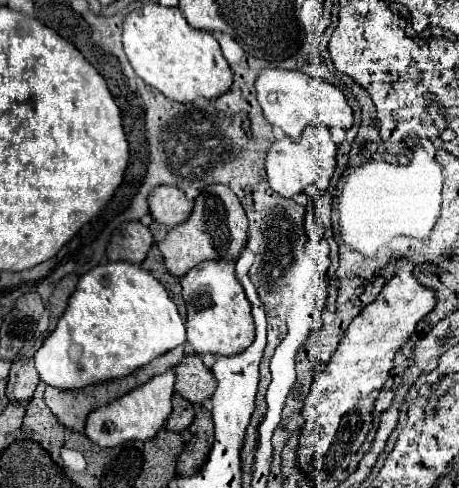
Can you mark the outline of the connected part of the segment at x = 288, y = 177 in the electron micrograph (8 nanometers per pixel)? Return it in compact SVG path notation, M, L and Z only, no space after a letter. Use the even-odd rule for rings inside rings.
M322 125L308 127L306 131L302 131L300 139L284 137L276 141L266 153L266 173L268 173L270 187L284 197L294 197L296 193L306 191L308 185L320 179L320 191L322 189L326 191L336 167L336 149L338 145L332 141L328 127L322 127Z

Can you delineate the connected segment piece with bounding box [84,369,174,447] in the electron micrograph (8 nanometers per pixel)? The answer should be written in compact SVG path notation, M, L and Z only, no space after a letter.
M170 369L162 375L154 375L142 387L128 391L126 395L114 399L112 403L90 411L86 417L84 433L98 447L116 447L116 445L120 445L124 441L132 441L132 439L150 439L164 425L166 417L172 411L172 403L170 403L172 393L174 393L174 371Z

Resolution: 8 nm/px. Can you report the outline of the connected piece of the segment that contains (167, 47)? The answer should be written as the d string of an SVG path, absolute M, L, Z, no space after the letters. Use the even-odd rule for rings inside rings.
M146 3L142 9L128 13L124 17L122 43L136 75L172 101L190 103L196 97L214 99L232 85L232 71L222 57L218 41L210 31L200 31L188 25L178 7Z

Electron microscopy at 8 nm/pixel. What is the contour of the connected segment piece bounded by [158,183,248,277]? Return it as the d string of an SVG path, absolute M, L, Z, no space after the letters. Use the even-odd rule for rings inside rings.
M214 183L214 185L208 185L204 191L200 191L200 195L194 201L194 209L190 217L178 227L172 227L166 239L158 243L158 249L164 255L166 269L172 275L180 277L180 275L186 275L188 269L196 267L196 263L202 263L204 259L236 261L240 249L248 239L246 229L248 229L248 219L236 195L232 195L230 187L222 183Z

